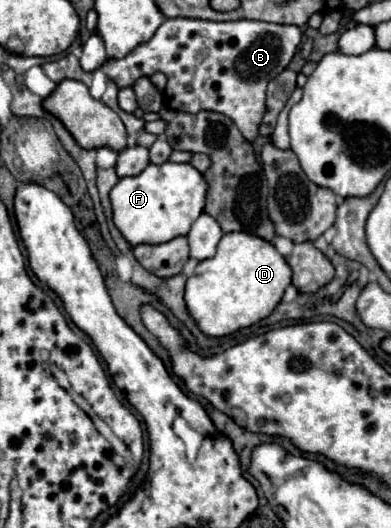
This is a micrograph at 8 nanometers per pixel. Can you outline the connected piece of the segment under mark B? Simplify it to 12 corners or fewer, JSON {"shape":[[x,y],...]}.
{"shape":[[167,18],[101,68],[163,72],[171,110],[229,116],[251,142],[299,49],[287,24]]}

